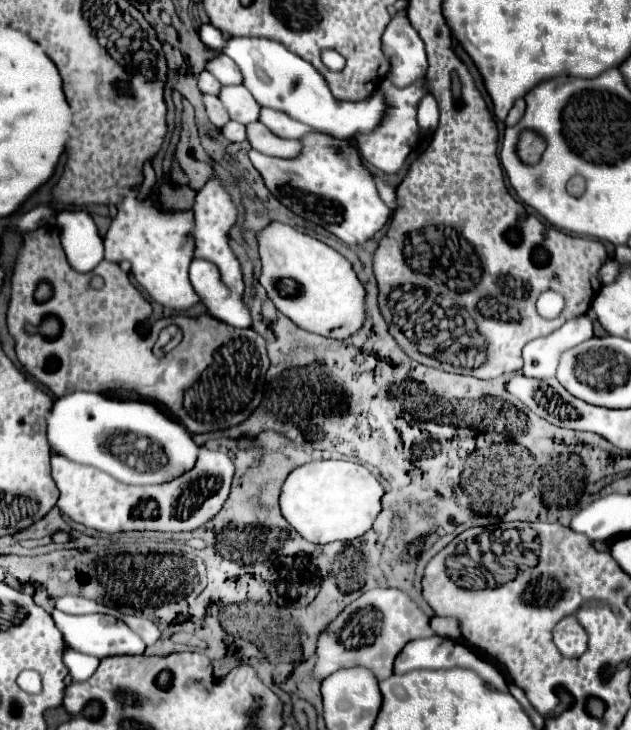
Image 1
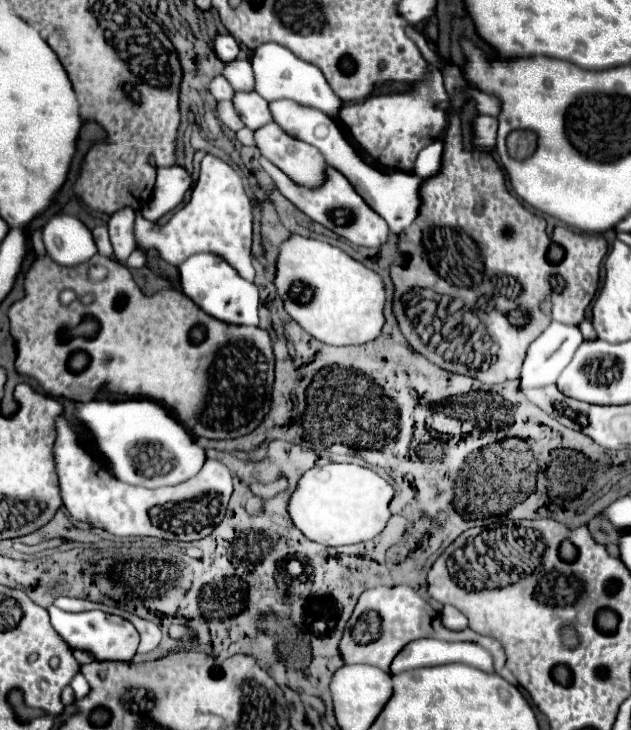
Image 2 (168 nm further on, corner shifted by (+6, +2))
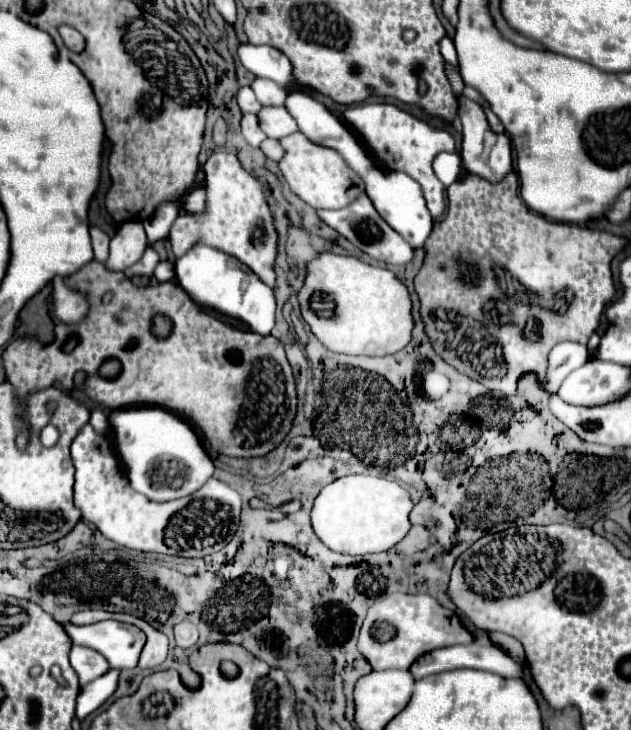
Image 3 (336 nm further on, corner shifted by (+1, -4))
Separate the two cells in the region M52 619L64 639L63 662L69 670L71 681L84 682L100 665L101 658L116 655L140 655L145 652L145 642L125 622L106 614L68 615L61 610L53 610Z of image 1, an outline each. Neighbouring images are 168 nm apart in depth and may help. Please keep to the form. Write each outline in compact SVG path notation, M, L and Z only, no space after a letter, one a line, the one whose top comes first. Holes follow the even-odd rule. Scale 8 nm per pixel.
M53 610L52 619L64 639L65 645L96 658L116 655L140 655L145 652L145 642L125 622L106 614L68 615L61 610Z
M65 645L62 656L63 662L69 670L68 678L71 681L84 682L98 669L101 659L80 653Z

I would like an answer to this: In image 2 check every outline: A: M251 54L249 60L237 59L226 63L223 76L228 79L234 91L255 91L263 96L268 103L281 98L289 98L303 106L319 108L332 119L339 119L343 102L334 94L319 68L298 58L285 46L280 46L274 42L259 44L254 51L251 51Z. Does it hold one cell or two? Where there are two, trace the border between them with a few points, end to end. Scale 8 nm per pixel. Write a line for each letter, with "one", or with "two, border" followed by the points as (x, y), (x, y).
A: two, border (249, 60), (254, 75), (255, 90)

